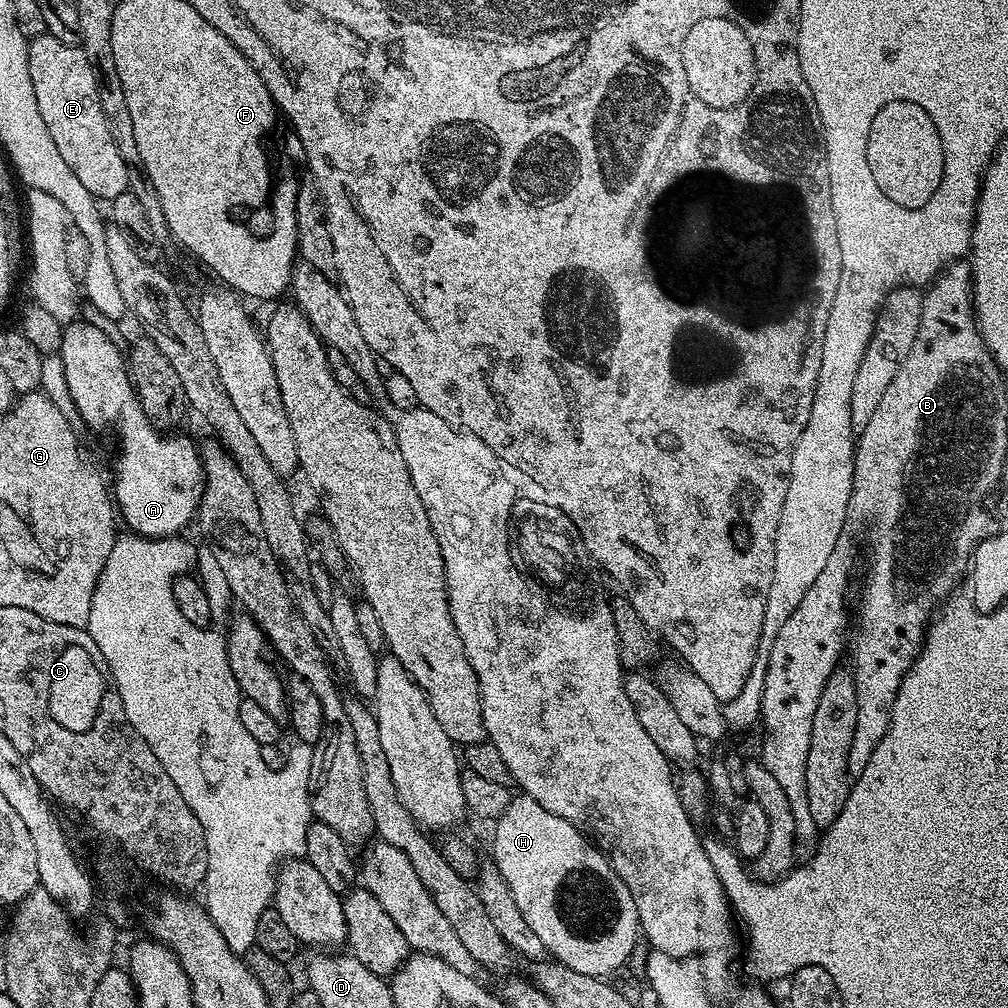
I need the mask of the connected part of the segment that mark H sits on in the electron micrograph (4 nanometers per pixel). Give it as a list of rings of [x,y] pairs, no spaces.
[[[516,794],[511,797],[509,805],[500,817],[494,821],[496,829],[492,832],[492,856],[491,863],[496,865],[496,869],[506,878],[506,886],[510,886],[510,894],[514,894],[514,902],[518,902],[518,910],[522,910],[522,918],[542,938],[542,946],[546,946],[549,957],[552,960],[564,964],[570,970],[578,970],[578,974],[587,976],[599,976],[601,978],[611,977],[611,972],[616,972],[632,956],[632,951],[636,948],[636,939],[641,939],[640,923],[638,922],[638,906],[634,906],[634,897],[630,895],[630,890],[622,878],[610,866],[610,862],[604,856],[604,853],[592,843],[588,837],[581,834],[566,818],[558,818],[558,814],[550,814],[550,810],[545,810],[543,806],[538,806],[534,798],[523,794]]]

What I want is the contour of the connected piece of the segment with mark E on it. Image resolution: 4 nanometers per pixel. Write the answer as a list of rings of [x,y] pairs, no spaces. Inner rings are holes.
[[[45,34],[29,43],[28,61],[30,82],[34,82],[34,94],[38,98],[36,115],[39,123],[50,130],[50,138],[54,138],[54,146],[58,146],[66,166],[74,170],[82,186],[86,186],[97,201],[111,202],[118,194],[129,191],[129,166],[122,154],[118,154],[110,126],[106,126],[96,69],[90,66],[83,48]]]

